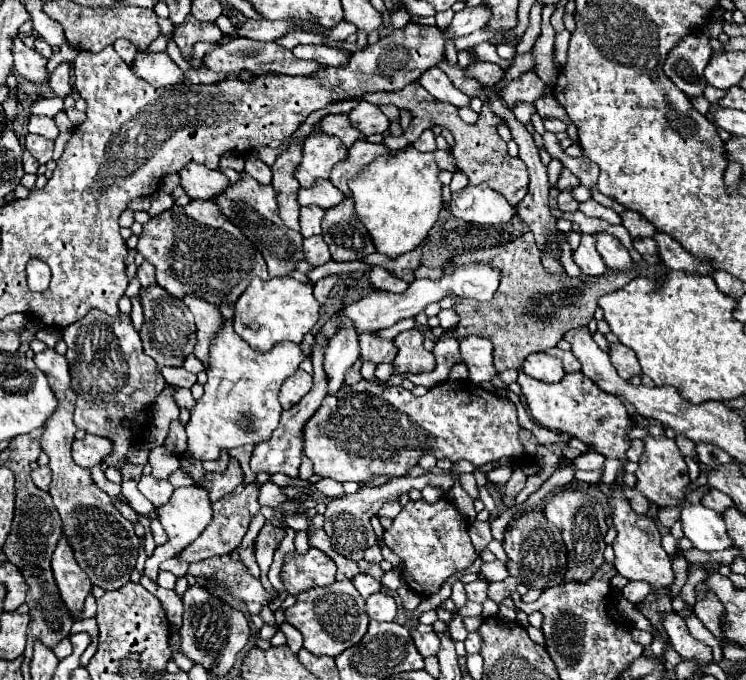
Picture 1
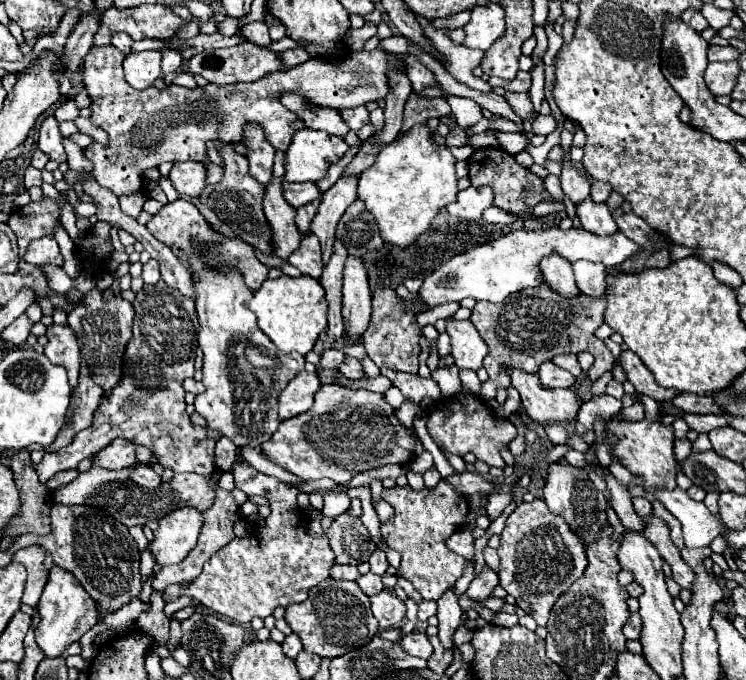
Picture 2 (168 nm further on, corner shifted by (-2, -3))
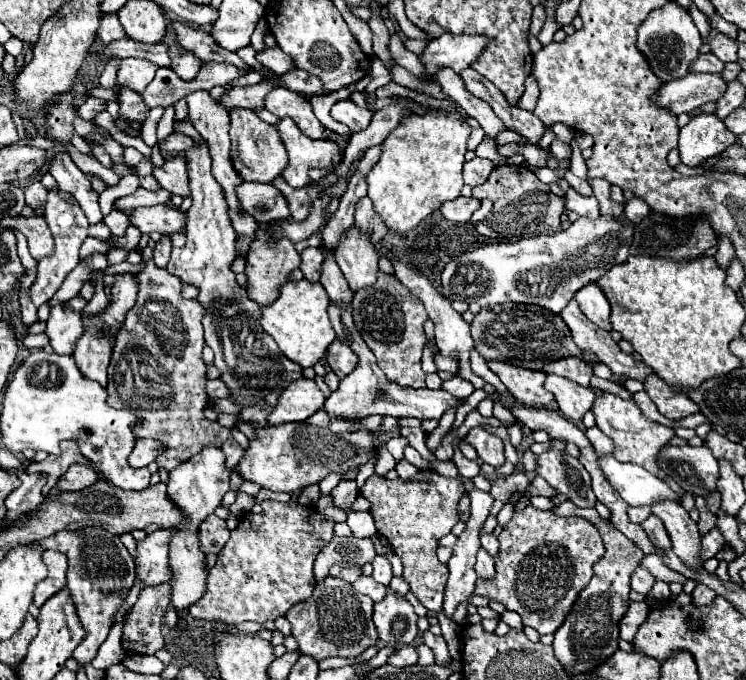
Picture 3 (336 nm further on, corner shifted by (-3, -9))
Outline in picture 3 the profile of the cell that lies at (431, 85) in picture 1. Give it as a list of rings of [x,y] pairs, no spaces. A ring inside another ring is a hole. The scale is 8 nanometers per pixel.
[[[394,34],[394,36],[390,38],[390,52],[392,52],[396,64],[400,64],[402,68],[406,68],[406,70],[412,72],[414,76],[422,74],[422,62],[418,62],[418,54],[406,50],[404,44],[402,44],[402,40],[398,38],[398,34]]]

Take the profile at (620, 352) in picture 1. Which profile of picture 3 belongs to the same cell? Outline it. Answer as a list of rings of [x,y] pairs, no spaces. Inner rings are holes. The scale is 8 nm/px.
[[[650,374],[650,378],[646,378],[646,382],[642,382],[642,384],[644,384],[646,394],[658,406],[658,412],[664,414],[670,420],[678,420],[686,414],[692,414],[692,412],[700,410],[698,404],[694,404],[686,394],[672,392],[670,386],[666,386],[664,380],[658,378],[656,374]]]

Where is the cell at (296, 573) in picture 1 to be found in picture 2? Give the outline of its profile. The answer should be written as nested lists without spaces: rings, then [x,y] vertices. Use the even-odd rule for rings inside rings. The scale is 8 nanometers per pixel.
[[[235,462],[229,472],[233,474],[239,490],[263,496],[269,502],[271,516],[263,518],[261,526],[257,526],[249,536],[233,538],[227,546],[215,552],[191,586],[185,588],[181,584],[173,584],[165,596],[167,600],[191,596],[217,614],[225,614],[239,624],[247,624],[255,616],[267,618],[277,606],[287,608],[293,602],[303,602],[307,592],[329,576],[329,568],[335,562],[327,536],[313,534],[309,530],[309,516],[297,506],[297,488],[257,472],[247,462]],[[283,584],[289,592],[283,592]]]

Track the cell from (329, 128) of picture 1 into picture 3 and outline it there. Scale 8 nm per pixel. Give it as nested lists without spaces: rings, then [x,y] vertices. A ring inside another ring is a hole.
[[[276,88],[266,96],[266,110],[278,118],[292,118],[310,138],[324,138],[326,128],[314,116],[310,100],[302,94],[290,92],[286,88]]]

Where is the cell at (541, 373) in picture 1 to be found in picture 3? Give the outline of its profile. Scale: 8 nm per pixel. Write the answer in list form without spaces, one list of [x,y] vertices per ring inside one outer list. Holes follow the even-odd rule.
[[[546,374],[544,388],[554,394],[560,412],[572,422],[582,420],[584,412],[592,408],[596,398],[590,388],[582,388],[576,382],[570,382],[568,378],[554,376],[554,374]]]

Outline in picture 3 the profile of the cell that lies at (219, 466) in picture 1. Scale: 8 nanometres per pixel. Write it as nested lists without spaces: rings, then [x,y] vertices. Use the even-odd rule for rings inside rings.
[[[230,438],[228,442],[222,444],[222,452],[224,452],[224,456],[226,456],[226,468],[228,468],[228,470],[234,470],[234,468],[238,466],[240,458],[244,456],[244,450],[238,446],[238,442],[236,442],[234,438]]]

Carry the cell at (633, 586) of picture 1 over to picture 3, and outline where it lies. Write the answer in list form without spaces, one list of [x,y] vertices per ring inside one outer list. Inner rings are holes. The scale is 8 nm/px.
[[[638,566],[632,574],[632,590],[640,592],[640,594],[648,594],[652,590],[652,586],[654,586],[654,576],[648,570],[644,570],[642,566]]]

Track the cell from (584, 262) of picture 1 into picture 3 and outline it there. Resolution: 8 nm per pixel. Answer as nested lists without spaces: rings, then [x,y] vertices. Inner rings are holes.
[[[590,282],[588,286],[584,286],[584,290],[578,290],[578,294],[574,296],[580,304],[580,310],[586,314],[588,320],[592,320],[598,328],[602,330],[612,330],[610,326],[610,304],[608,298],[602,294],[602,288],[598,286],[598,282]]]

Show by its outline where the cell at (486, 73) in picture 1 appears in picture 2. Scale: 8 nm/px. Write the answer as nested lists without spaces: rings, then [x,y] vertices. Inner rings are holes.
[[[519,72],[513,82],[489,80],[489,84],[491,86],[501,86],[503,90],[509,90],[509,92],[529,92],[529,88],[531,88],[531,74],[529,72]]]

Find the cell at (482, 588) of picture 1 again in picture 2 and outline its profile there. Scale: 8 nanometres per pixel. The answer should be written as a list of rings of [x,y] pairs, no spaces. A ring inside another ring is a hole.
[[[485,566],[477,576],[475,580],[471,582],[469,590],[467,590],[467,596],[469,598],[477,598],[477,600],[487,600],[487,596],[493,592],[493,588],[499,584],[499,578],[497,578],[497,572],[493,572],[489,566]]]

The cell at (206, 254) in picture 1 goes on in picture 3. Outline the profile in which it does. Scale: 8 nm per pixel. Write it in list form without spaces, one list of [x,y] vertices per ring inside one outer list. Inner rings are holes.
[[[150,206],[150,208],[136,208],[130,212],[130,220],[138,226],[144,234],[160,232],[160,234],[178,234],[186,228],[186,214],[178,208],[164,208],[164,206]]]

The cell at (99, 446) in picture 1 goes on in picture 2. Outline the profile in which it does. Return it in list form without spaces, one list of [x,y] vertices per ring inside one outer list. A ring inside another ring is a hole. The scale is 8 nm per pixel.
[[[125,438],[113,440],[113,444],[109,444],[109,448],[103,448],[101,452],[97,452],[93,456],[93,464],[103,466],[107,470],[129,468],[135,462],[137,462],[137,458],[135,458],[135,444],[125,440]]]

